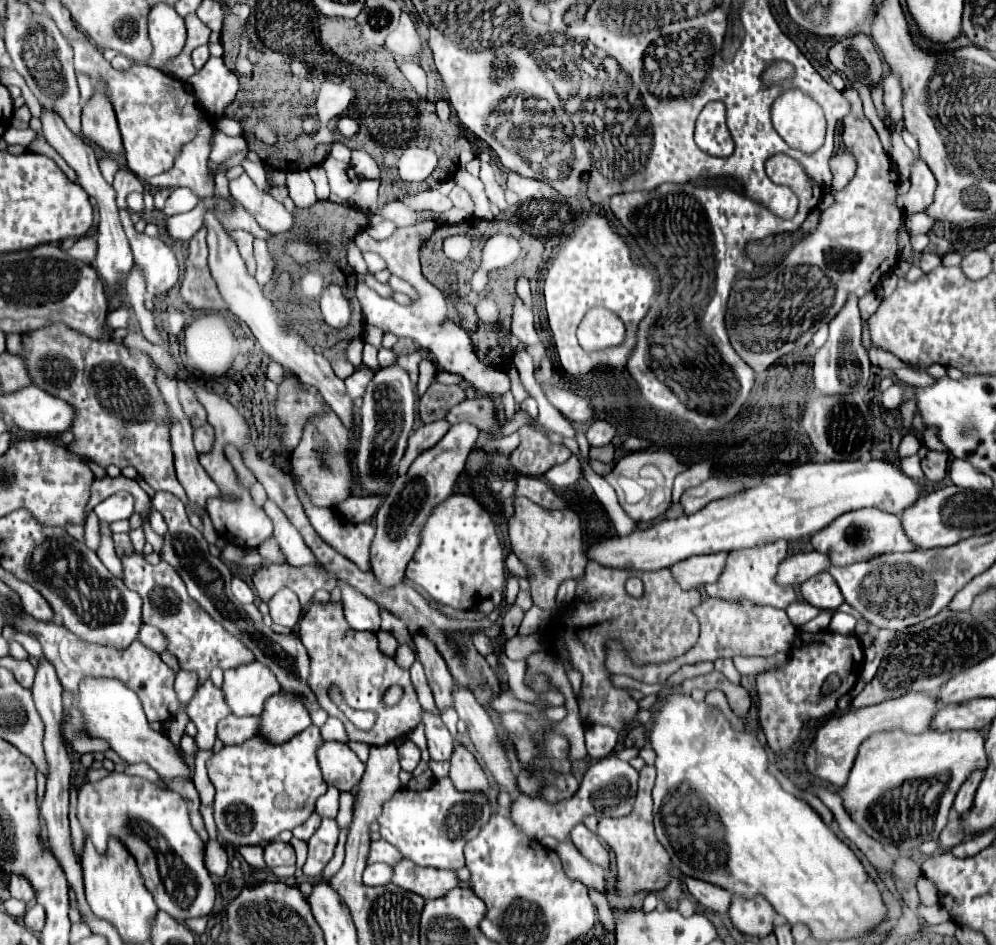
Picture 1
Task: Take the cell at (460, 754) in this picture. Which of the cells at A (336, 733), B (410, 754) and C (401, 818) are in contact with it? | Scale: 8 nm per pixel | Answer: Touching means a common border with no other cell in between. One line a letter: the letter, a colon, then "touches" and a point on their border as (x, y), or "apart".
A: apart
B: apart
C: touches (463, 792)

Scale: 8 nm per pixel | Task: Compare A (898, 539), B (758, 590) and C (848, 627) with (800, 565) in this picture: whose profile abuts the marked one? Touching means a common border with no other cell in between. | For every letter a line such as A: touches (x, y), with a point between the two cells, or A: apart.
A: touches (826, 555)
B: touches (777, 573)
C: apart

